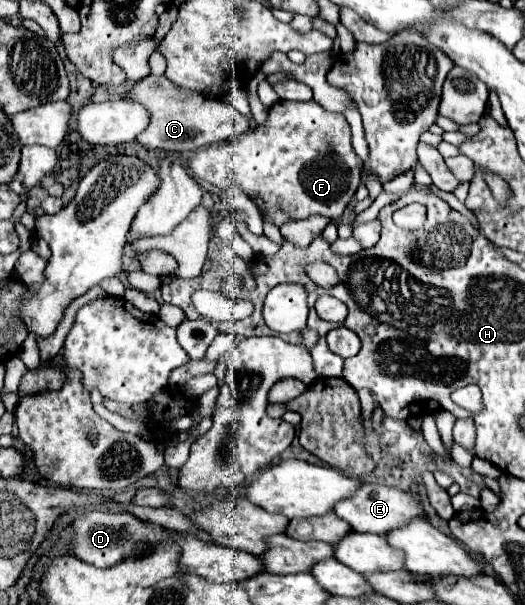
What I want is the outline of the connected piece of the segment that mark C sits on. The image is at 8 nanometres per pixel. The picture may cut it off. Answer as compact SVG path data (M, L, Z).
M147 76L135 86L127 88L121 98L133 98L141 102L149 110L149 126L137 136L137 142L149 146L153 150L167 150L167 152L189 152L213 142L223 142L241 136L249 130L249 120L225 100L211 100L201 94L189 94L177 90L165 76Z

